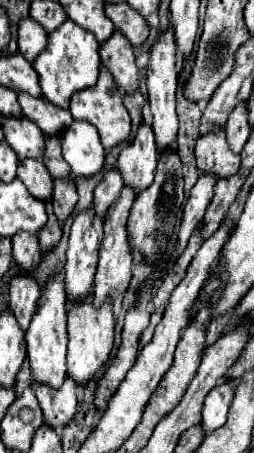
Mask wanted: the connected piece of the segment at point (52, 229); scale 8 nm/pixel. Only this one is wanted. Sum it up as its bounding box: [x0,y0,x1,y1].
[38,200,62,250]

